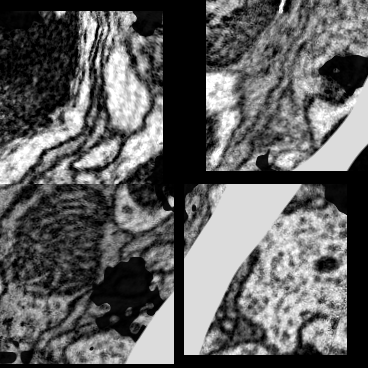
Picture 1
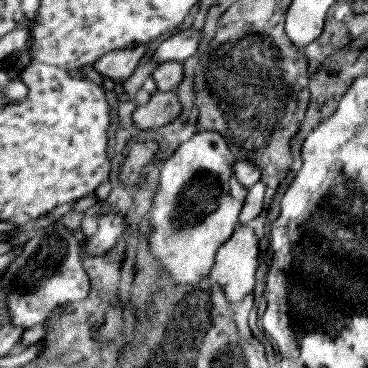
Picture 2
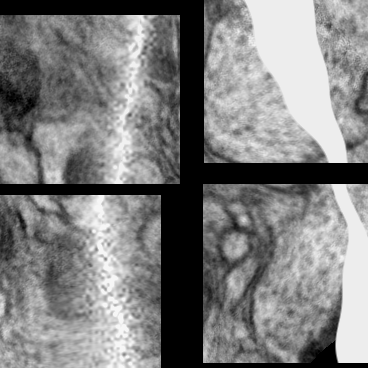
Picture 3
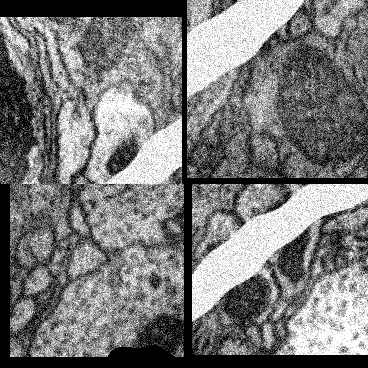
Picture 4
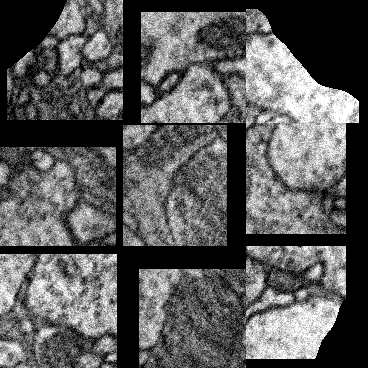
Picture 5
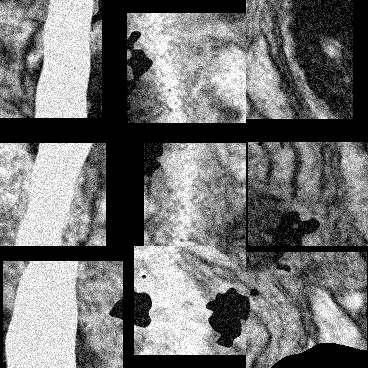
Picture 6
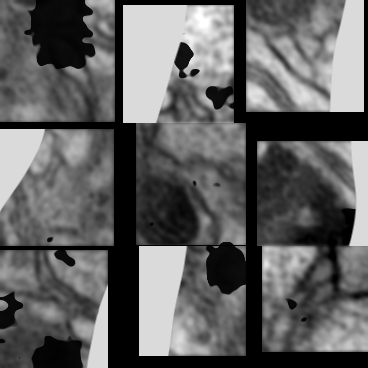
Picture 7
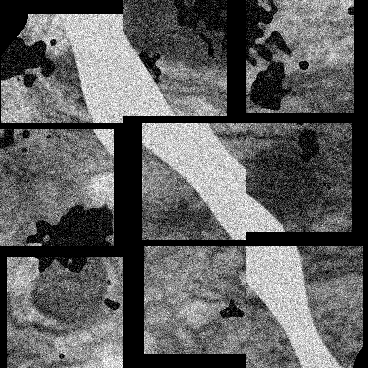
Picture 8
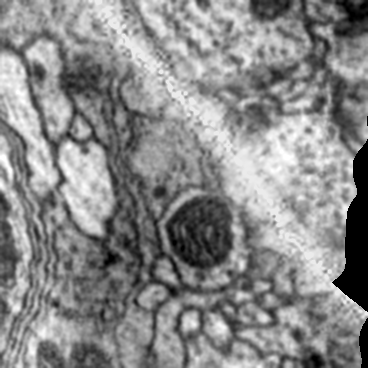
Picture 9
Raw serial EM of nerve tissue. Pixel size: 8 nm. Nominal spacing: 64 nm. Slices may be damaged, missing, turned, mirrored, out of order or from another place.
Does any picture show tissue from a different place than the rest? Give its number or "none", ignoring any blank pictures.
5

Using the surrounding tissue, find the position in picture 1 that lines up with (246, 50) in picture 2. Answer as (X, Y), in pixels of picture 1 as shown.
(43, 281)

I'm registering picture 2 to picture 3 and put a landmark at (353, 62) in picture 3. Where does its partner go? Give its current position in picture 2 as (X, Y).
(1, 129)

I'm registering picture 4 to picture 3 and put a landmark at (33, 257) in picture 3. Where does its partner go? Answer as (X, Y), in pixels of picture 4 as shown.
(277, 41)

